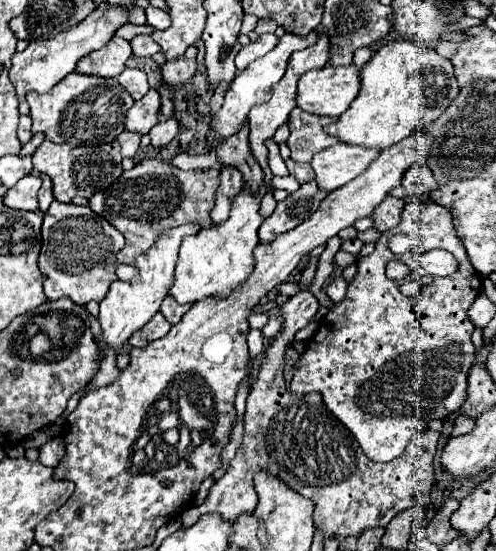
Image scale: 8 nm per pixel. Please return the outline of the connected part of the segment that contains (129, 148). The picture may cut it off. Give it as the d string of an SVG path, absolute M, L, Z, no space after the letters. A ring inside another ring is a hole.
M124 131L122 135L118 135L118 143L120 143L120 155L126 159L126 157L134 157L136 155L136 149L140 145L140 139L142 135L138 133L130 133L130 131Z

